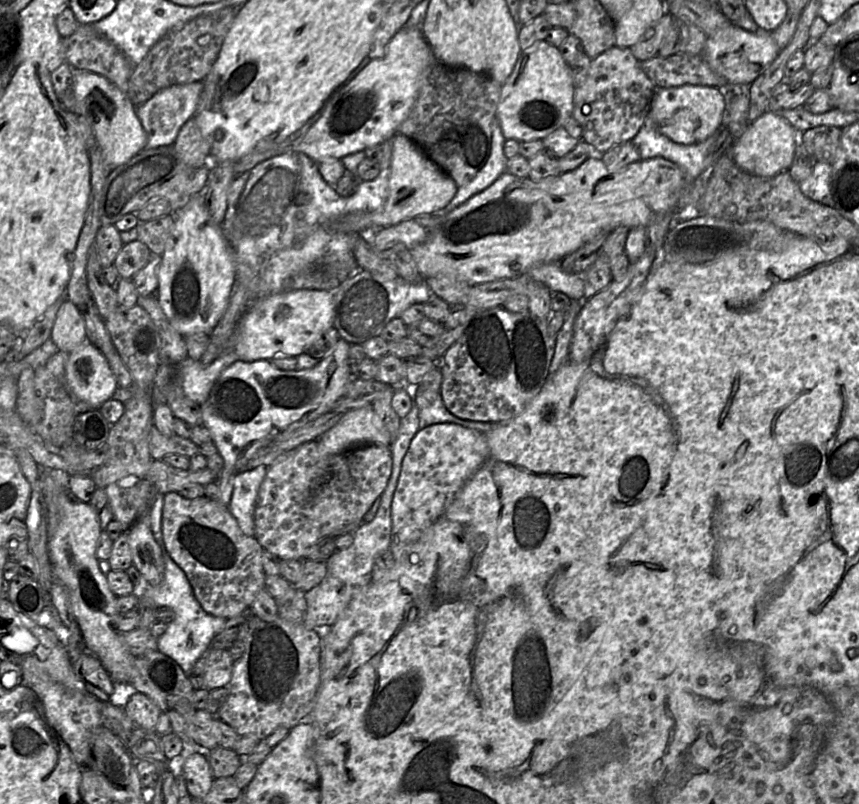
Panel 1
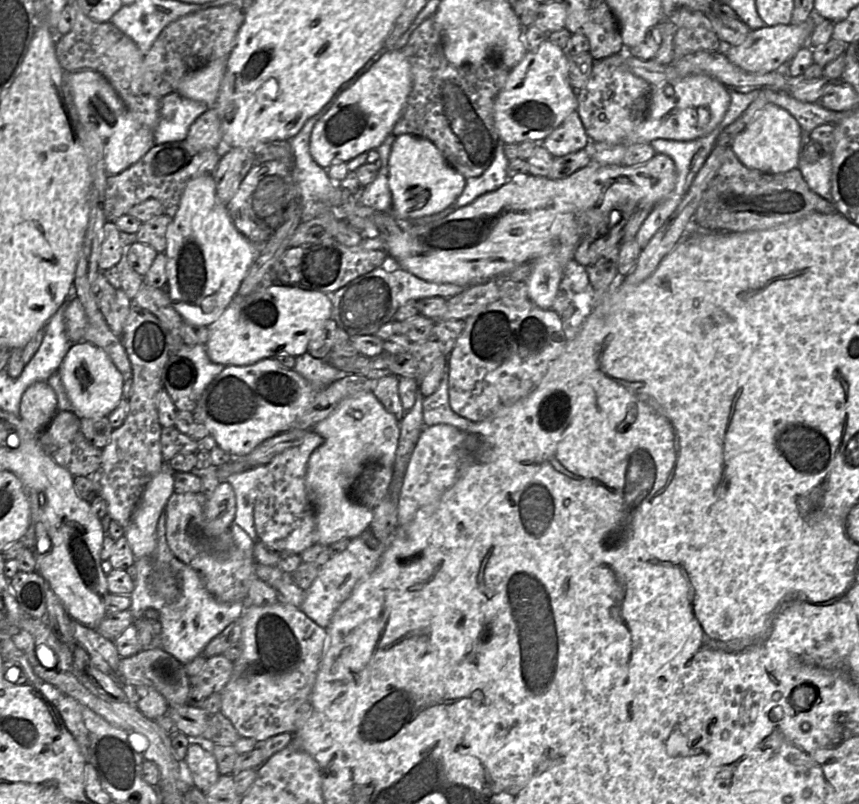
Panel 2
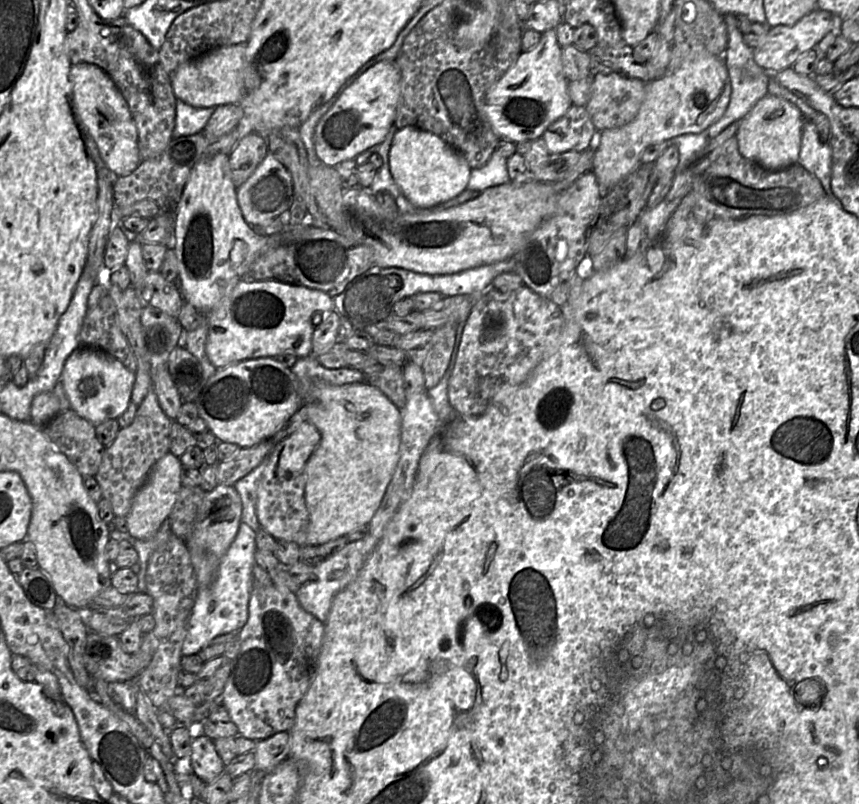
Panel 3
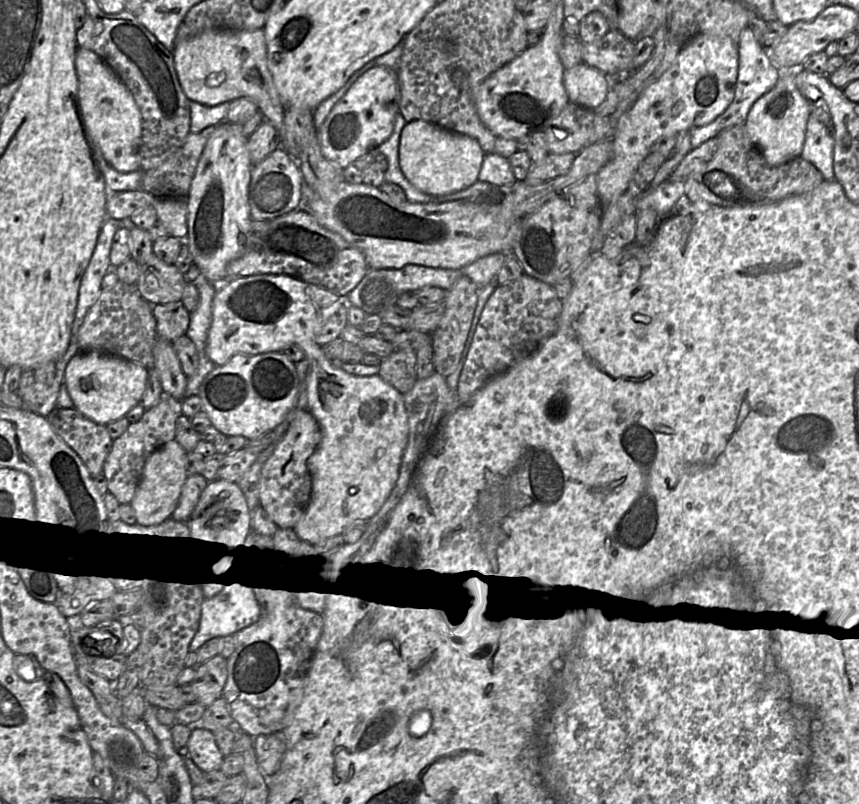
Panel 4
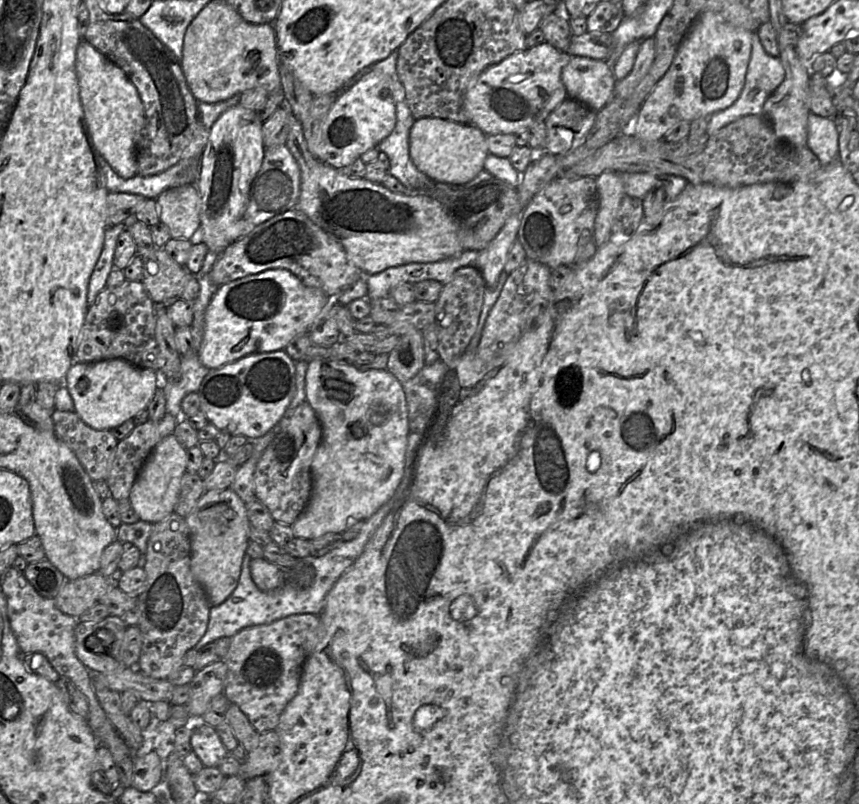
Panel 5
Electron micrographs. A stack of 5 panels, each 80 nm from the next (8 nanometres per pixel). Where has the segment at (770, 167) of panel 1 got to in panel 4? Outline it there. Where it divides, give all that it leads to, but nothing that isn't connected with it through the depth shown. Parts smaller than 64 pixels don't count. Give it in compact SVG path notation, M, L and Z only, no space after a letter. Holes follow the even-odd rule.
M801 66L782 69L777 84L754 102L744 121L750 140L772 166L781 165L800 156L803 149L810 104L795 83L795 77L801 70Z

